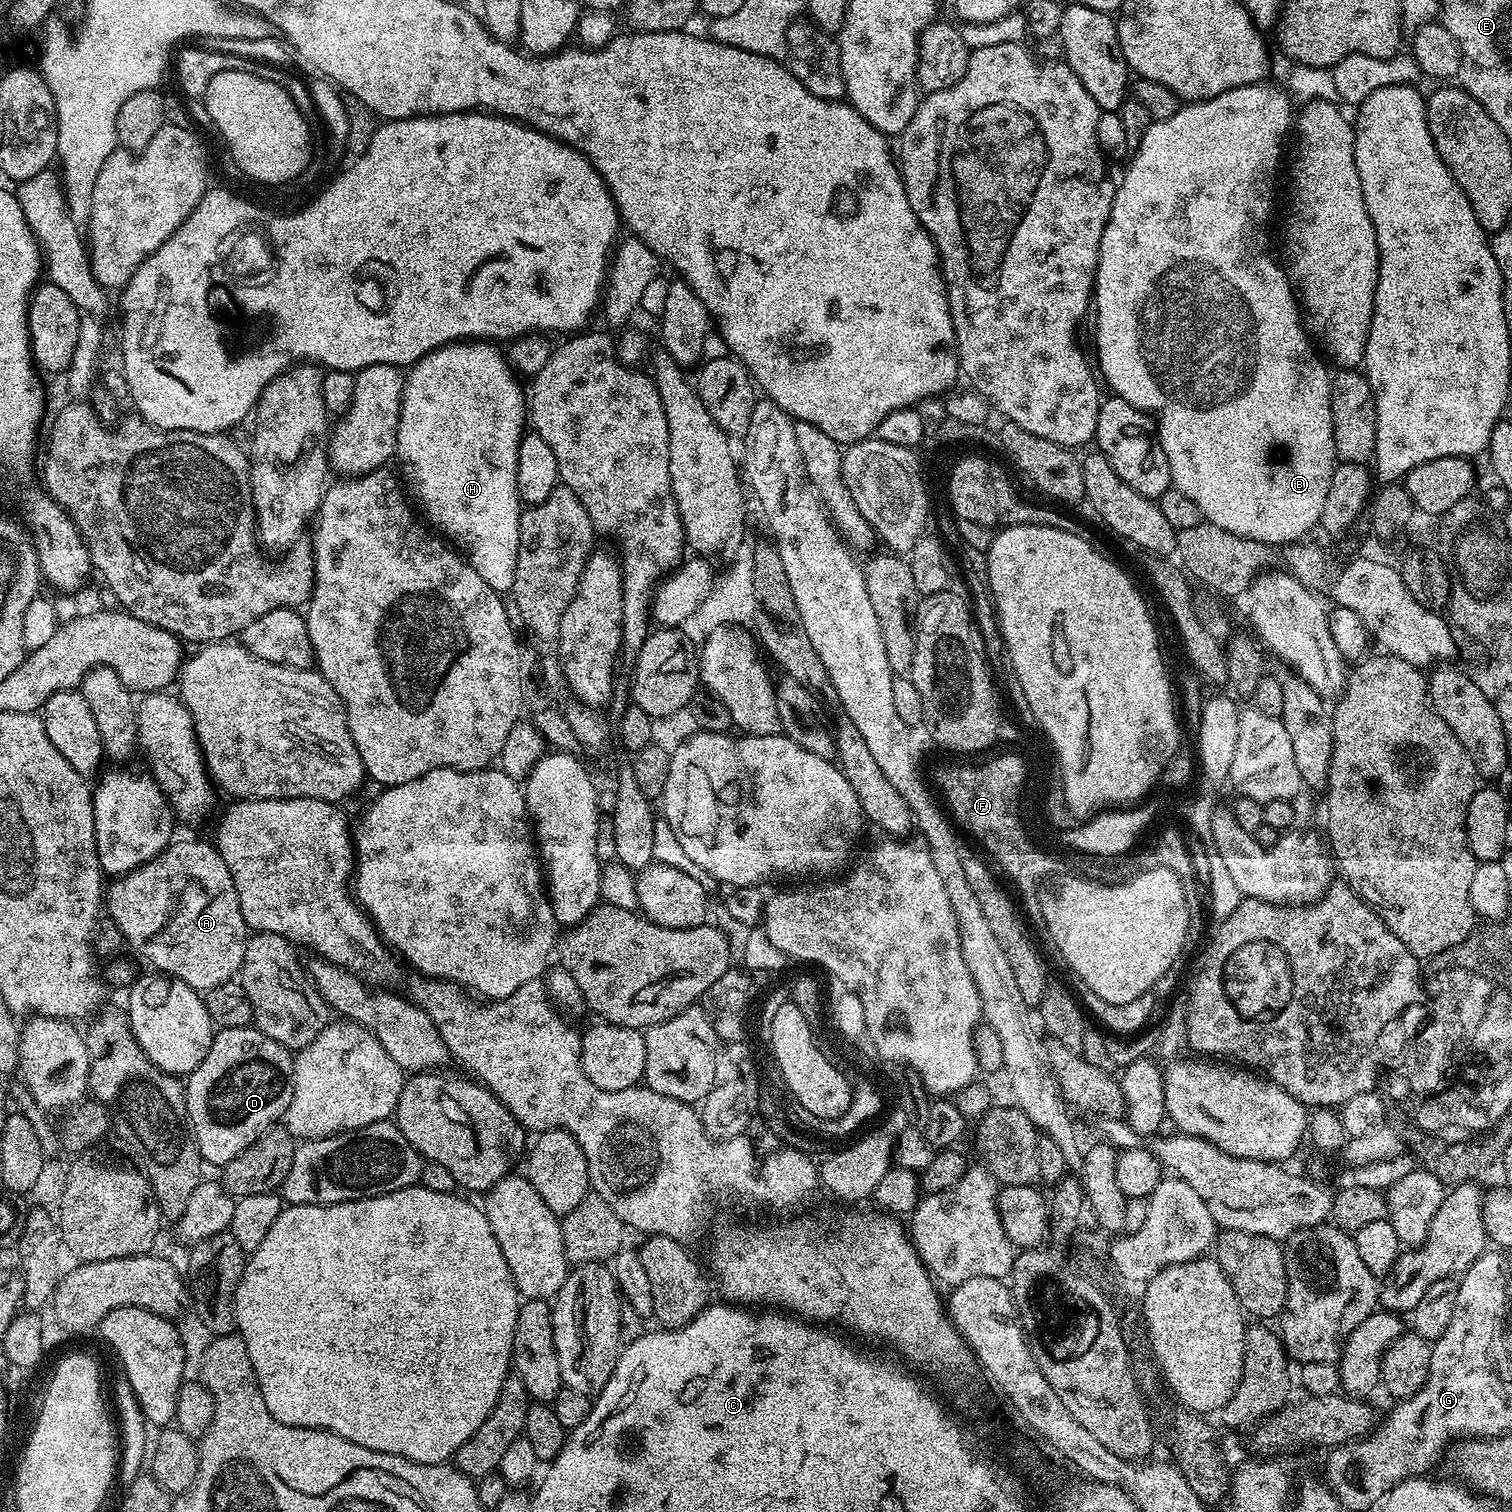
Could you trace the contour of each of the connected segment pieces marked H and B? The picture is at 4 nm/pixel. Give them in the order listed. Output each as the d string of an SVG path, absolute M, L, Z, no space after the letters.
M462 340L455 344L447 344L430 354L426 354L418 363L407 369L404 377L404 393L400 399L400 425L396 439L396 456L404 463L404 472L428 515L429 525L437 524L445 537L452 536L451 543L466 557L468 564L478 570L482 582L501 594L511 593L514 586L514 566L518 562L518 546L520 545L520 514L522 501L518 494L518 446L521 436L526 432L526 392L520 389L521 381L511 363L499 352L497 345L482 340Z
M1261 82L1250 86L1238 86L1234 90L1226 90L1218 94L1213 100L1198 100L1185 103L1174 115L1165 120L1152 120L1149 128L1145 131L1141 145L1131 153L1127 161L1128 169L1124 172L1124 177L1118 180L1115 185L1116 196L1112 200L1110 218L1104 227L1104 233L1100 238L1100 253L1098 254L1098 266L1096 267L1096 287L1094 289L1094 316L1096 312L1096 360L1099 375L1103 383L1112 387L1111 391L1115 395L1121 396L1130 406L1138 410L1149 413L1154 417L1156 434L1160 438L1160 445L1166 454L1166 462L1170 462L1170 474L1172 475L1172 487L1182 490L1194 506L1198 506L1201 517L1207 523L1214 526L1222 526L1222 530L1230 530L1230 534L1238 534L1247 540L1253 540L1259 544L1269 546L1287 546L1305 539L1304 536L1312 527L1320 524L1320 515L1324 513L1326 506L1326 494L1330 490L1330 478L1334 474L1338 463L1336 451L1334 450L1334 426L1332 425L1332 377L1333 373L1328 372L1329 365L1320 361L1320 356L1308 345L1310 341L1309 333L1304 327L1300 305L1296 299L1292 283L1288 280L1287 271L1283 267L1276 265L1276 260L1272 256L1267 256L1268 236L1264 231L1268 228L1268 219L1272 216L1272 195L1276 192L1276 171L1280 168L1280 151L1284 148L1284 135L1289 135L1294 124L1293 101L1289 93L1283 87L1275 88L1272 82Z

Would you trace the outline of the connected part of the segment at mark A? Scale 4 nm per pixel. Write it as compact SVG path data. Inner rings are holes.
M180 840L168 845L164 851L159 852L153 860L146 862L141 868L135 868L132 872L125 873L124 876L113 879L112 884L106 888L106 912L112 915L111 923L118 929L121 937L136 952L141 952L150 963L153 964L157 973L170 976L174 980L181 980L186 986L196 989L203 994L209 992L214 986L222 986L229 983L239 973L244 955L250 929L248 923L242 918L242 906L238 906L238 890L234 886L234 878L230 878L230 870L226 870L226 862L222 862L220 852L211 843L204 840Z

